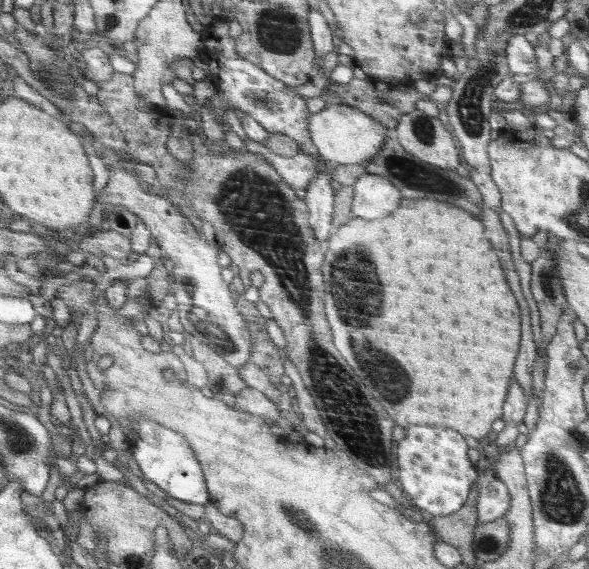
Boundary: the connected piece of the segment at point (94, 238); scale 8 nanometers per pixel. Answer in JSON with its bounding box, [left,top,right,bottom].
[80,230,133,262]

